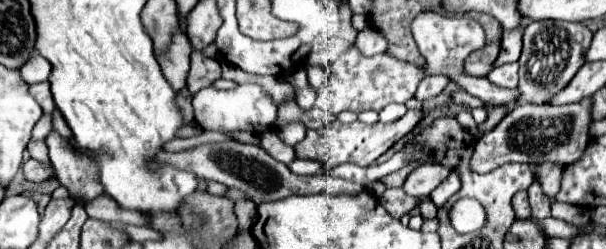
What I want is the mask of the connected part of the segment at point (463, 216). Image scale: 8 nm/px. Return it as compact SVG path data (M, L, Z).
M461 198L456 201L449 211L449 216L457 233L471 233L487 223L485 209L473 198Z

